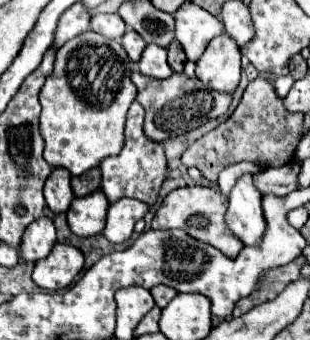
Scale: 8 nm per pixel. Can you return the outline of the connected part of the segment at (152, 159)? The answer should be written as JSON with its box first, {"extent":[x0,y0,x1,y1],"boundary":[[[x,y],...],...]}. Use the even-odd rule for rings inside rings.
{"extent":[99,101,165,205],"boundary":[[[135,101],[129,107],[127,113],[127,125],[125,125],[125,145],[121,149],[119,155],[107,157],[101,161],[99,169],[103,173],[103,183],[101,183],[101,191],[107,195],[107,199],[111,203],[123,199],[123,197],[135,197],[145,201],[147,205],[153,205],[157,195],[159,195],[159,187],[165,181],[165,153],[163,153],[163,145],[149,141],[143,133],[143,121],[145,121],[145,109]]]}

